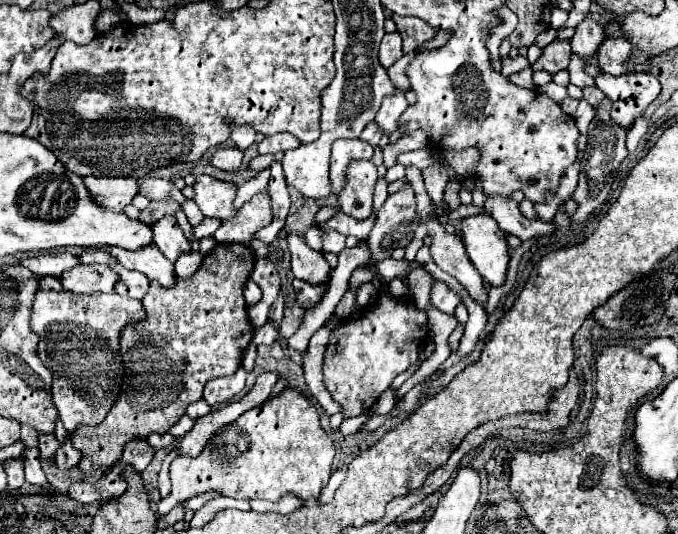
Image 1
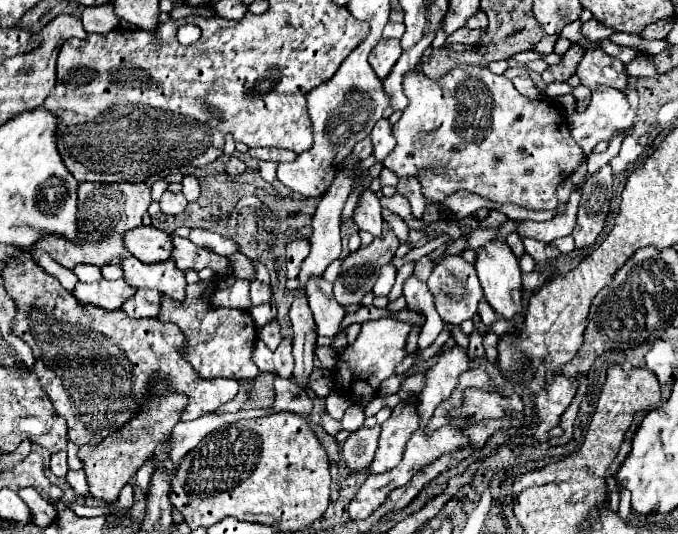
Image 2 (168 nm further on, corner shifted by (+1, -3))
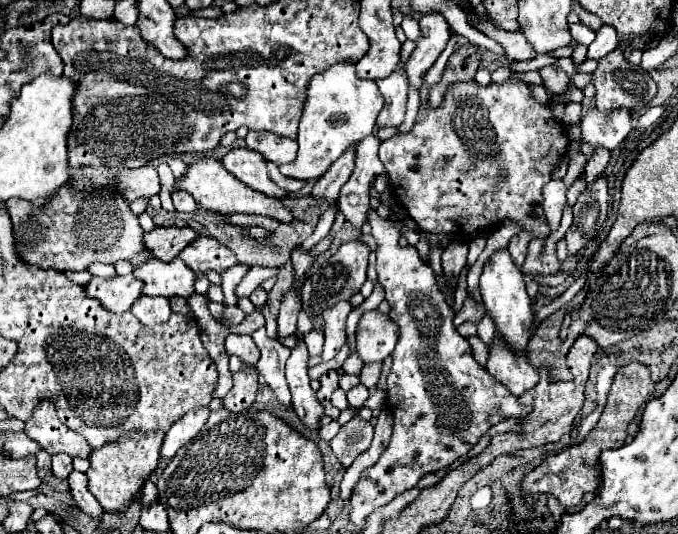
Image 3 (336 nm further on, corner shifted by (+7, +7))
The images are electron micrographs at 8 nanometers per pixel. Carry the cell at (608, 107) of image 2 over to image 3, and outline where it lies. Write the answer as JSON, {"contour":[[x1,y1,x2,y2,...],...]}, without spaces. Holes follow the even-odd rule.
{"contour":[[592,108,582,118,580,130,582,130,582,138,572,140,568,144,568,150,580,150,580,146,584,142,594,148,614,150,632,130,630,114,628,112,612,112,610,116,602,116,598,112,598,108]]}

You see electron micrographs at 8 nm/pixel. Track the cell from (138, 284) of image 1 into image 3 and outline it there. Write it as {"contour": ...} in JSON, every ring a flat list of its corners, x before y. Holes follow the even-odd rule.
{"contour":[[142,296,142,300,138,300,138,304,134,304,134,308,130,310,144,326,152,328,158,324,166,324,170,320,172,308,168,300,162,300,162,296]]}

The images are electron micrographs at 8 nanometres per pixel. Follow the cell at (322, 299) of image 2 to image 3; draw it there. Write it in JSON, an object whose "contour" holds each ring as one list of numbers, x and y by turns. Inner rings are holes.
{"contour":[[342,302,336,304,334,308,326,308,322,310,322,316,326,320,324,324,324,336,326,336,326,344,324,344,324,352,322,352,322,360,328,362,332,360,340,348,346,344,346,316,352,312,350,302]]}

